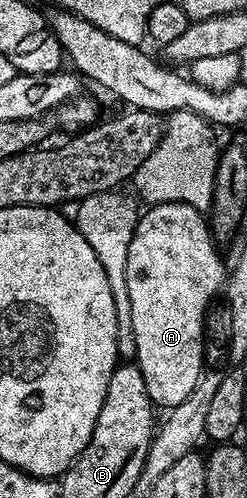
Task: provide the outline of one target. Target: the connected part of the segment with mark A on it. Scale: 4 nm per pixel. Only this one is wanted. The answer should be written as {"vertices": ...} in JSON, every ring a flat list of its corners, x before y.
{"vertices":[[167,198,164,204,155,204,147,213,143,212,129,242,125,279,129,310,133,310,134,363,139,365,141,378,145,378,145,390,156,409,170,410,185,402,205,371,203,315,207,312,207,303,215,295,220,295,225,279,225,264,223,268,223,260,214,242,208,217,192,204,174,198]]}

